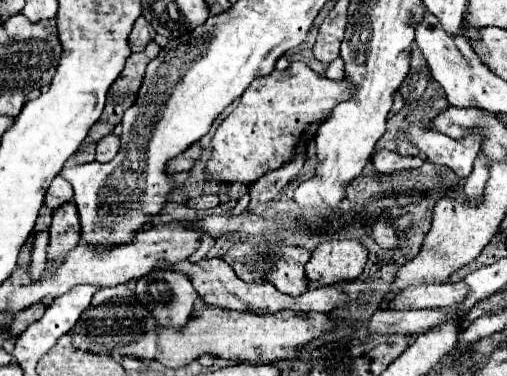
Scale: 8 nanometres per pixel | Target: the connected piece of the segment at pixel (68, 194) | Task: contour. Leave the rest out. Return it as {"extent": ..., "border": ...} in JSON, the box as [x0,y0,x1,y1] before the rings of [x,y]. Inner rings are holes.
{"extent":[46,176,74,210],"border":[[[56,176],[52,186],[48,188],[48,194],[46,194],[46,208],[50,210],[56,210],[60,208],[64,202],[70,202],[74,196],[74,190],[72,186],[62,178],[62,176]]]}

